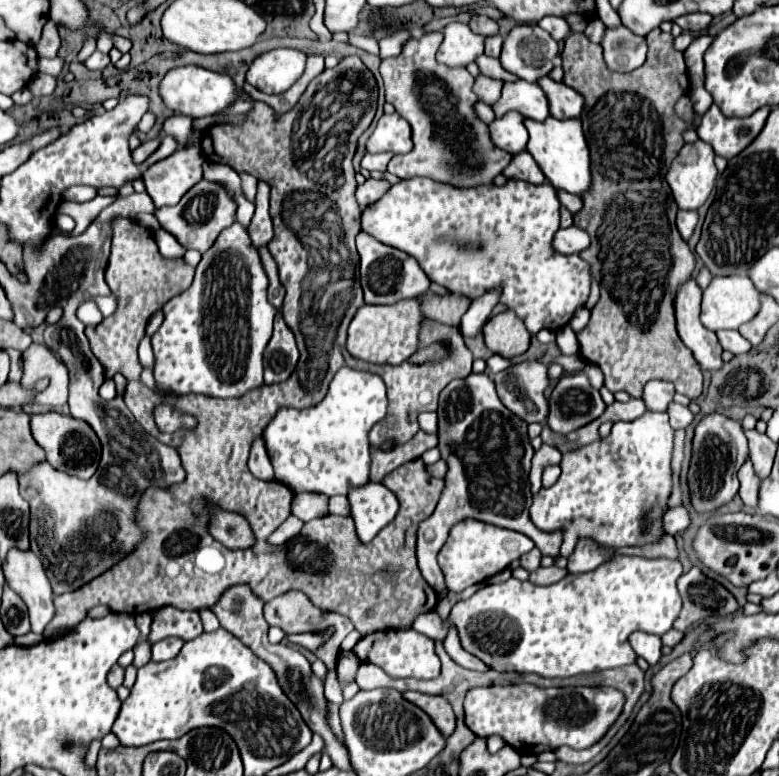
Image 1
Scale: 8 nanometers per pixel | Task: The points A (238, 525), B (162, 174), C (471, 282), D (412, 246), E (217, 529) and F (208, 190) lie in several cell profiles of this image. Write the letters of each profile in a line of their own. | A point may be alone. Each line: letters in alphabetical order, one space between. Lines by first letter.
A E
B
C D
F

